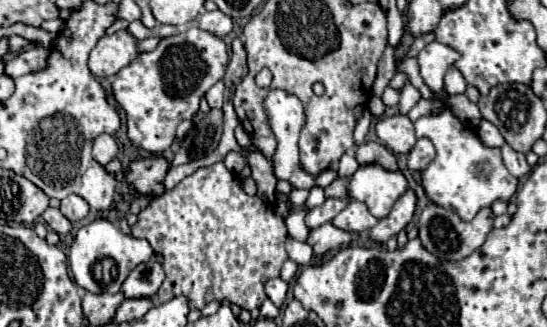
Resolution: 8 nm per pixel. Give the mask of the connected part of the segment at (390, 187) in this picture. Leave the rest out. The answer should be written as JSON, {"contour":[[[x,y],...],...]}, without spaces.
{"contour":[[[380,164],[360,166],[348,178],[350,198],[364,202],[380,220],[388,216],[392,204],[406,192],[408,182],[400,170],[386,170]]]}

